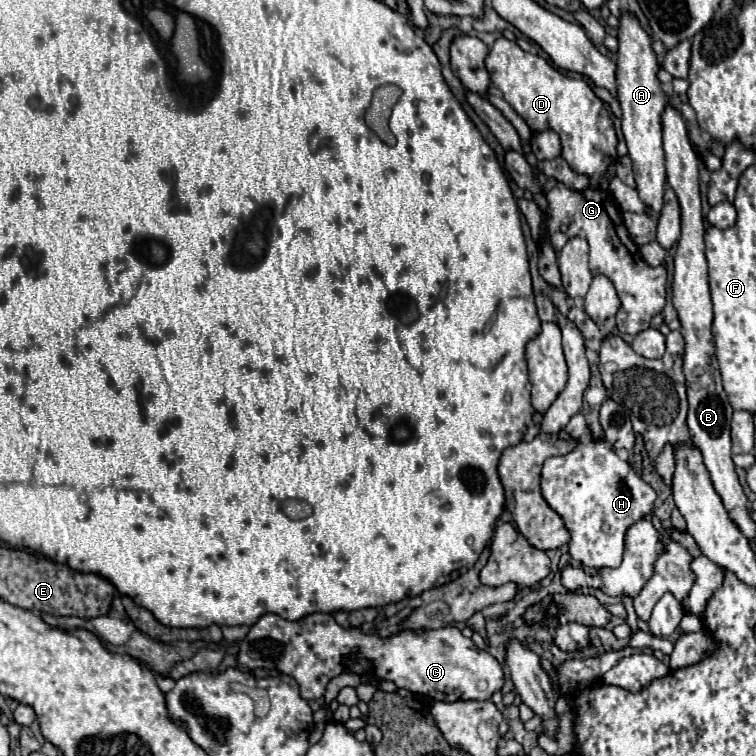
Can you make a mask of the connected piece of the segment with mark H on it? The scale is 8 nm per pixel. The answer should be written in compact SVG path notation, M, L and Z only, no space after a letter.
M590 438L588 442L578 442L578 446L566 456L548 458L542 468L540 486L542 496L546 498L550 508L554 508L564 518L564 524L570 530L572 540L568 544L568 552L576 562L588 568L616 568L624 552L624 532L628 530L628 526L650 514L656 500L656 492L634 472L634 468L630 468L628 462L622 462L608 444L594 438Z

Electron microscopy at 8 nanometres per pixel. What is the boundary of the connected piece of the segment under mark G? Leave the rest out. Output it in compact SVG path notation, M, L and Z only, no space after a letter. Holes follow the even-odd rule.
M558 182L548 194L548 238L554 244L554 250L560 252L562 246L574 238L582 236L590 244L590 272L602 274L612 280L622 302L616 314L616 326L620 332L638 334L650 326L650 320L662 312L666 304L666 268L648 266L640 254L640 248L628 236L626 226L622 224L622 214L610 190L602 188L584 188L570 190ZM560 224L568 224L568 232L560 232Z

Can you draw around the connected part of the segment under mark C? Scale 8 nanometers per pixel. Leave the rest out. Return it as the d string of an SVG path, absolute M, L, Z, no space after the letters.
M264 614L258 626L252 626L242 640L238 664L254 668L280 668L280 672L292 676L300 686L304 700L316 700L324 696L330 678L344 672L340 668L340 656L368 656L372 660L372 674L380 680L392 680L398 688L406 688L416 694L424 694L432 700L490 700L494 692L504 686L502 664L480 650L470 638L464 638L458 628L446 626L438 630L400 632L396 636L366 636L354 628L342 628L328 614L310 614L300 622L288 622L276 614Z

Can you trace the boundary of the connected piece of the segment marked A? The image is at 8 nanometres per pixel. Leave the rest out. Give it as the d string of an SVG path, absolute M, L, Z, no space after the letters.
M622 10L618 26L618 52L616 52L616 88L622 106L622 134L628 144L628 156L634 164L636 190L642 202L650 208L650 216L660 214L660 204L664 204L664 150L662 150L662 112L666 108L666 94L658 80L658 60L652 50L652 40L644 32L638 18Z

